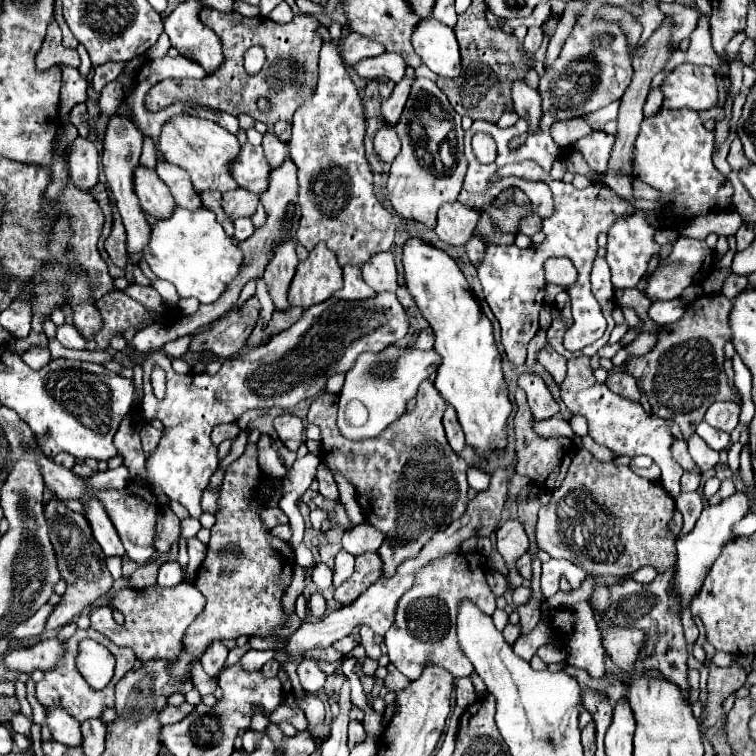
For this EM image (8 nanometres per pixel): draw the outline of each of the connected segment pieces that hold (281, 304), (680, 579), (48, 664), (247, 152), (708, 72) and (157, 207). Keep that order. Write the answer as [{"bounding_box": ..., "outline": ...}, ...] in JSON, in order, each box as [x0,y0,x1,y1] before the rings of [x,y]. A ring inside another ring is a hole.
[{"bounding_box":[263,239,297,311],"outline":[[[289,239],[287,243],[283,243],[275,249],[275,255],[263,275],[267,289],[269,289],[269,295],[271,295],[271,301],[275,305],[275,311],[289,309],[287,291],[289,291],[291,279],[295,275],[295,267],[297,267],[295,243],[293,243],[293,239]]]},{"bounding_box":[673,493,749,607],"outline":[[[735,493],[719,505],[705,505],[695,529],[689,535],[677,539],[677,575],[673,591],[681,597],[681,607],[687,607],[691,599],[701,591],[707,571],[717,561],[721,549],[731,541],[731,525],[747,515],[747,507],[749,507],[747,493]]]},{"bounding_box":[5,637,63,675],"outline":[[[57,637],[43,639],[33,647],[15,649],[9,655],[5,655],[5,667],[13,673],[27,673],[31,675],[35,669],[47,671],[51,669],[59,659],[63,657],[63,643],[57,641]]]},{"bounding_box":[231,145,271,195],"outline":[[[243,145],[239,159],[231,165],[231,173],[235,181],[255,195],[261,195],[267,189],[267,179],[271,173],[271,165],[263,155],[263,147]]]},{"bounding_box":[661,65,717,111],"outline":[[[679,65],[675,67],[665,83],[661,85],[665,95],[663,107],[665,109],[693,109],[705,111],[717,105],[717,79],[711,67],[699,65]]]},{"bounding_box":[135,165,175,219],"outline":[[[141,165],[135,169],[135,191],[143,211],[155,219],[167,219],[167,215],[175,209],[175,201],[171,199],[165,183],[161,183],[155,171]]]}]

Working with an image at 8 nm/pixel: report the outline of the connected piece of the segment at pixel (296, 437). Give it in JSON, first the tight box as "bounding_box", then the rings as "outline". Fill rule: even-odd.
{"bounding_box":[273,413,303,451],"outline":[[[293,413],[279,415],[273,421],[273,429],[289,451],[297,451],[299,445],[303,443],[303,421],[301,421],[301,417],[297,417]]]}

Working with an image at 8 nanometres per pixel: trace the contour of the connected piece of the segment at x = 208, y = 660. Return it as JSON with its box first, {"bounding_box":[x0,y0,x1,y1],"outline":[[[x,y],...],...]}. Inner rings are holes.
{"bounding_box":[201,641,229,679],"outline":[[[215,641],[201,657],[201,665],[205,669],[205,673],[213,679],[219,679],[223,667],[225,667],[225,661],[227,661],[227,653],[229,649],[221,643],[221,641]]]}

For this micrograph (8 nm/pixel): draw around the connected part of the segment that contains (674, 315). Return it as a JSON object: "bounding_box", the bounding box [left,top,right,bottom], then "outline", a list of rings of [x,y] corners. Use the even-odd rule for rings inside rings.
{"bounding_box":[649,299,685,325],"outline":[[[673,299],[673,301],[653,301],[649,307],[649,319],[653,319],[653,323],[657,325],[667,325],[673,323],[675,319],[679,319],[685,311],[685,303],[681,299]]]}

